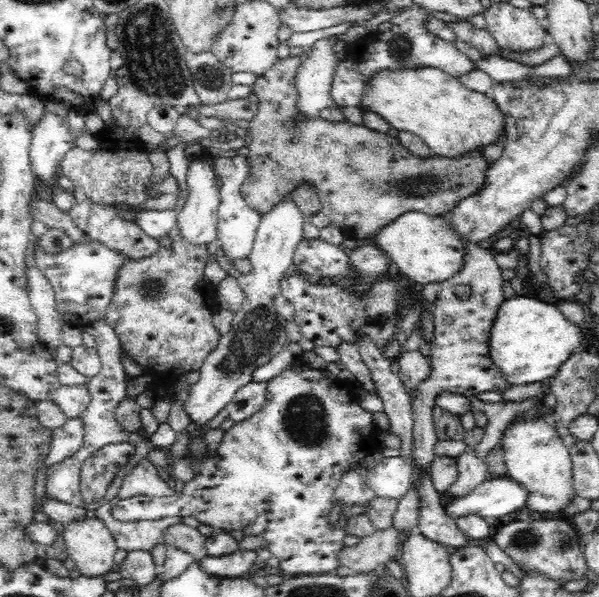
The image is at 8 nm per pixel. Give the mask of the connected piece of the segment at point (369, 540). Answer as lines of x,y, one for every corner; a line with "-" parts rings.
392,525
384,528
384,530
375,530
370,536
362,537
357,545
344,546
342,551
338,552
338,563
340,563
340,566
348,566
354,574
376,571
389,560
399,561
402,546
412,532
414,532
414,528
398,532

